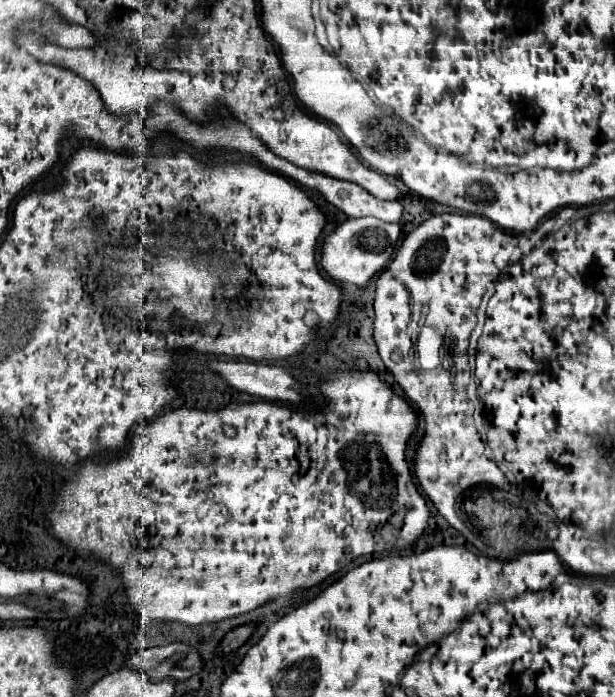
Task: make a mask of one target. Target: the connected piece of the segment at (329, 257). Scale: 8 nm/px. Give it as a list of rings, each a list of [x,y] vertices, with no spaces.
[[[349,218],[341,226],[337,226],[337,230],[331,236],[327,236],[321,254],[321,266],[329,272],[329,276],[335,282],[355,284],[363,288],[375,274],[383,270],[383,266],[387,266],[387,262],[391,260],[389,250],[397,244],[399,236],[401,236],[399,224],[381,222],[377,218]]]

